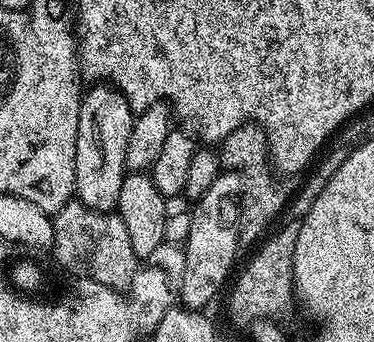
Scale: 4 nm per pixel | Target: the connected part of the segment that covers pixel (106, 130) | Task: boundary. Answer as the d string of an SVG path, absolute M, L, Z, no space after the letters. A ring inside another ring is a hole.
M94 83L83 92L76 135L76 179L74 191L77 200L101 213L117 210L120 199L120 183L127 175L124 147L128 147L128 135L132 135L135 114L128 99L109 83Z

